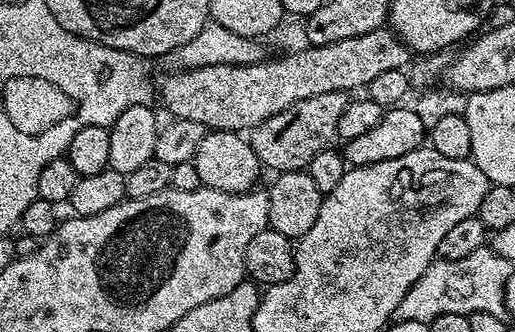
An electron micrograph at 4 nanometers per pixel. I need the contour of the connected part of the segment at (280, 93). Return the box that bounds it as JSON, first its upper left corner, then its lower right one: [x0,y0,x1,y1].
[161,28,411,132]

